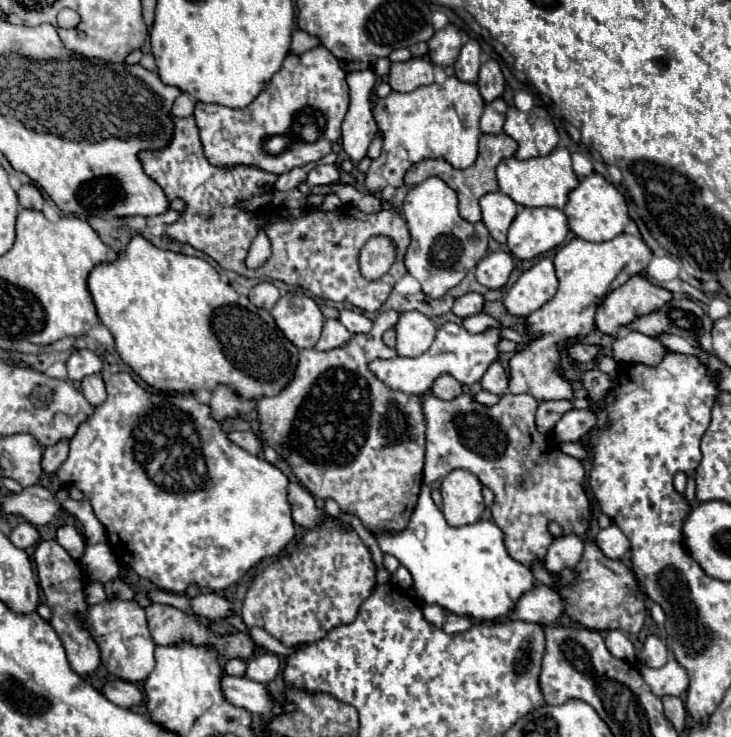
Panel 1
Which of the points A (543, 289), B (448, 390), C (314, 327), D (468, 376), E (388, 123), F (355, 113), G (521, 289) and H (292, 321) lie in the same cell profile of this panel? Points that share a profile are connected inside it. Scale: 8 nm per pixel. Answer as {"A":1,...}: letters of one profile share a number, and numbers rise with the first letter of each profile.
{"A":1,"B":2,"C":3,"D":4,"E":5,"F":6,"G":1,"H":3}

